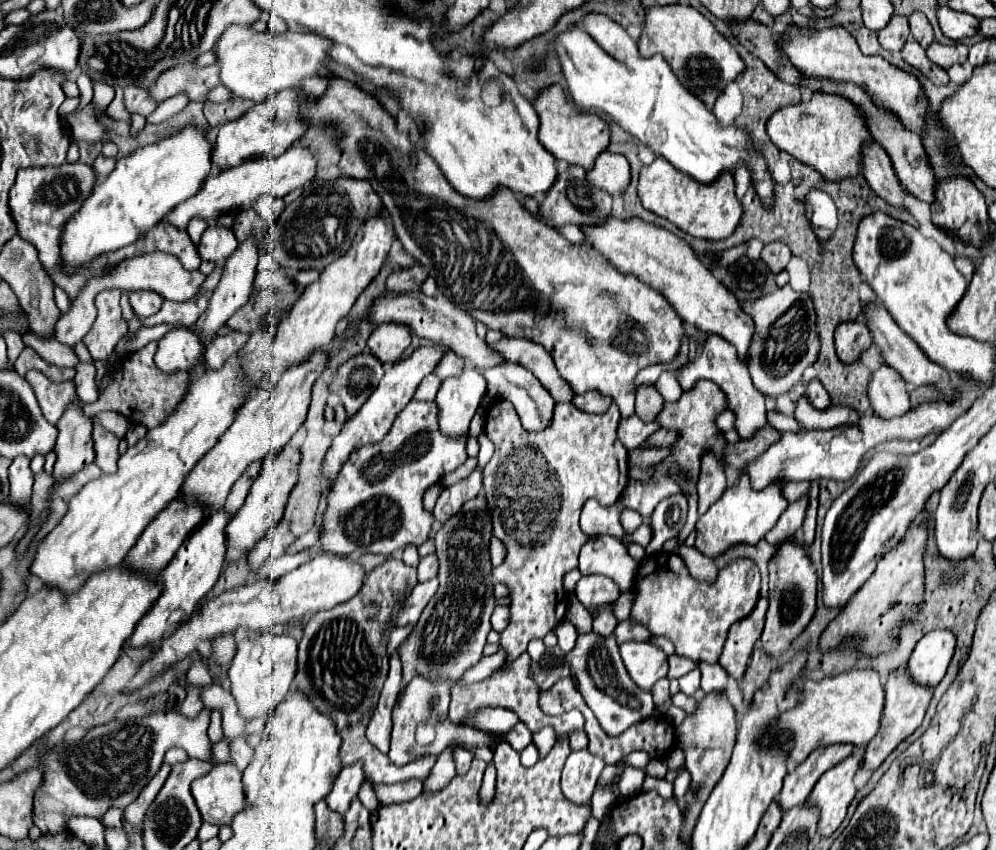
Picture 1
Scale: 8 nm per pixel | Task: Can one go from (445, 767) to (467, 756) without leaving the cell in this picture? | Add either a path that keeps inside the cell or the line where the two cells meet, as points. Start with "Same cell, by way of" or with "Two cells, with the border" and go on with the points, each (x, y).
Two cells, with the border (456, 775), (456, 767), (455, 762), (453, 761), (452, 750), (457, 745)

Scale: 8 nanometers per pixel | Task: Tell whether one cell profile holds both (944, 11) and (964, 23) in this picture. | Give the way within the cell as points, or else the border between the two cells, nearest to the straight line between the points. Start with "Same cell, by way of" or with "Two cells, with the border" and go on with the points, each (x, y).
Same cell, by way of (960, 26)

